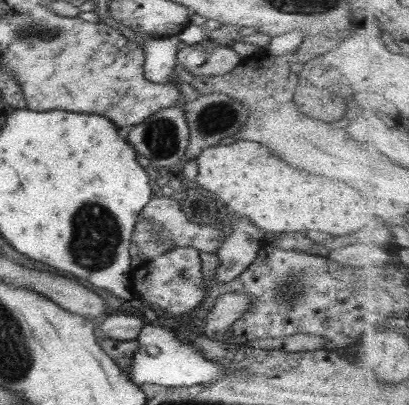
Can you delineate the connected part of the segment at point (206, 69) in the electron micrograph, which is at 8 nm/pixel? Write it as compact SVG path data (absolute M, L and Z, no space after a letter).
M207 37L200 43L176 49L176 63L192 75L222 75L234 69L241 60L231 47L217 44Z

